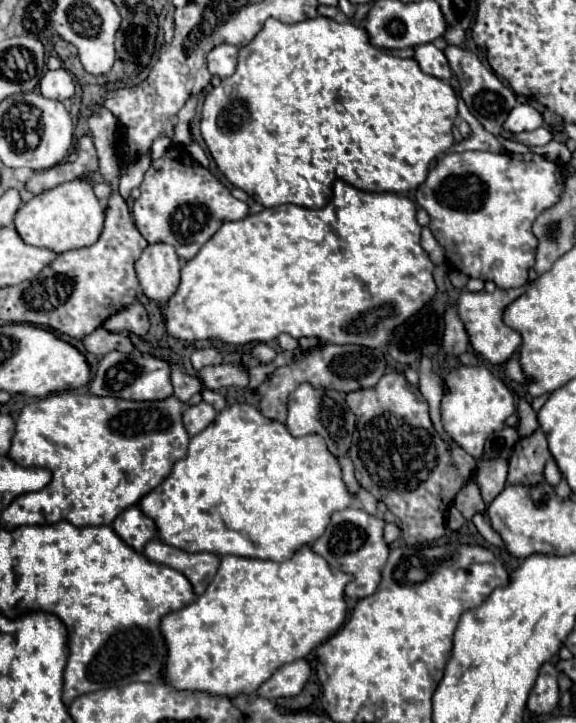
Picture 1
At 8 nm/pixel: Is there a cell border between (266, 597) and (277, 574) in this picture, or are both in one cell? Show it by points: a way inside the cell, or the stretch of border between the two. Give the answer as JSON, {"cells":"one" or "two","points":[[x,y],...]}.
{"cells":"one","points":[[275,584]]}

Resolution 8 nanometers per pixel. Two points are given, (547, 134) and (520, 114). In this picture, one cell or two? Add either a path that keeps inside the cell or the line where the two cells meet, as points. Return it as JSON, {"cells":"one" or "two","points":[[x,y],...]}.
{"cells":"two","points":[[504,130],[507,130],[508,132],[514,134],[519,134],[525,131],[532,131],[535,129],[539,129],[539,127],[546,126]]}

